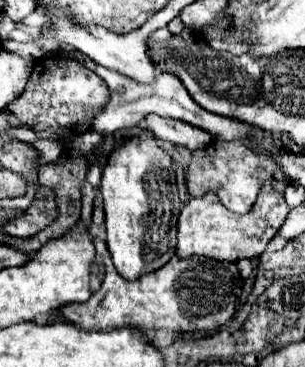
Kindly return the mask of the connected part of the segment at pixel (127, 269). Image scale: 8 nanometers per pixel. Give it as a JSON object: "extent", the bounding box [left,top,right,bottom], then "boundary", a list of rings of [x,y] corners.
{"extent":[101,131,181,281],"boundary":[[[143,131],[113,149],[101,169],[101,187],[107,249],[121,277],[133,281],[143,273],[151,273],[171,261],[177,245],[177,217],[181,201],[177,195],[177,179],[171,155],[161,149],[151,135]]]}

